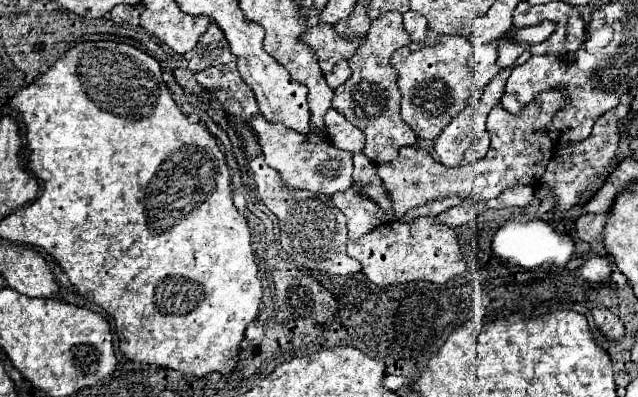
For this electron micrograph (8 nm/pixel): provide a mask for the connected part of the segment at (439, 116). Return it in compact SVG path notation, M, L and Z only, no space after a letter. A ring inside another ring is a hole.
M446 36L436 46L424 46L418 52L400 48L392 54L392 68L398 74L398 88L402 92L402 120L416 132L418 138L436 140L442 128L466 106L470 98L468 86L468 66L466 60L472 54L472 44L468 38Z

